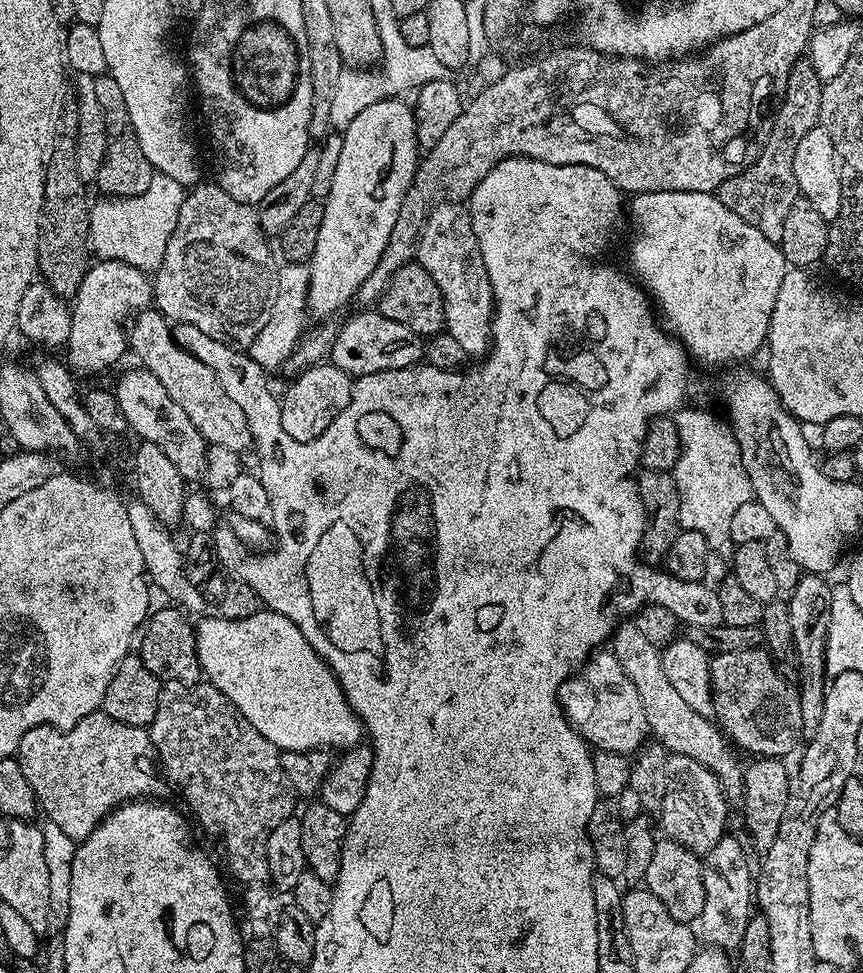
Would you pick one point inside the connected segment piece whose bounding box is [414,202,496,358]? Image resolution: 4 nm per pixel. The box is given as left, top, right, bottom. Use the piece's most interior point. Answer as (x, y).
(449, 250)

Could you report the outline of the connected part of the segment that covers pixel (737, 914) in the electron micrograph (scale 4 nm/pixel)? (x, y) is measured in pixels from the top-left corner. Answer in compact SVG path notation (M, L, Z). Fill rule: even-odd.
M725 834L703 857L702 863L706 906L702 906L698 927L704 931L709 945L725 950L739 949L746 934L746 922L754 914L754 872L748 869L748 856L732 834Z

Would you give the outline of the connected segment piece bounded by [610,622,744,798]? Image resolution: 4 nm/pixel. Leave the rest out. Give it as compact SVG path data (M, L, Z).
M624 622L612 633L610 650L618 658L618 662L622 662L622 670L638 689L642 707L646 710L649 733L663 744L669 753L689 756L694 758L694 762L702 762L702 766L706 766L718 778L724 788L725 797L743 797L744 768L735 756L737 753L730 747L723 731L709 717L690 710L690 705L681 698L678 690L674 690L670 678L666 678L666 670L662 670L661 649L644 637L635 622Z

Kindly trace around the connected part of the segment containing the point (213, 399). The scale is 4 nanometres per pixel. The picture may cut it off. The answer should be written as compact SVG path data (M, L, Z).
M159 310L139 313L131 321L127 338L131 355L136 355L142 367L150 370L150 374L154 374L154 378L166 386L166 394L170 394L170 398L174 398L174 402L186 410L190 422L194 422L209 445L226 446L241 454L253 447L246 414L242 414L242 409L234 403L234 398L222 390L222 382L218 382L214 370L210 370L206 362L191 356L181 344L176 343L173 325L167 316L163 316Z

